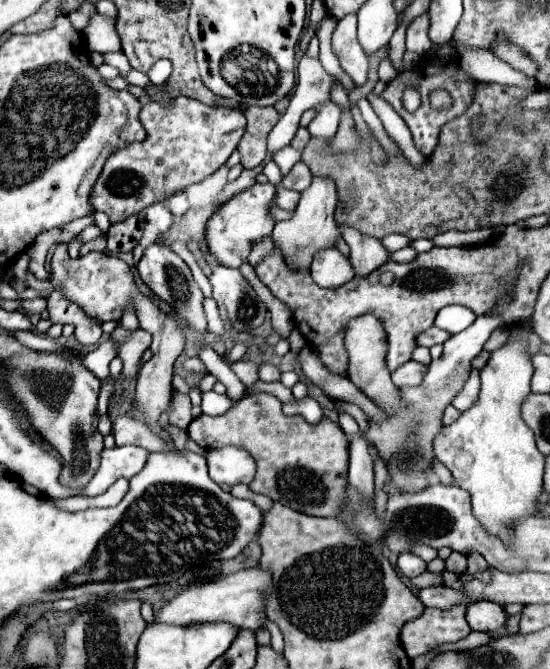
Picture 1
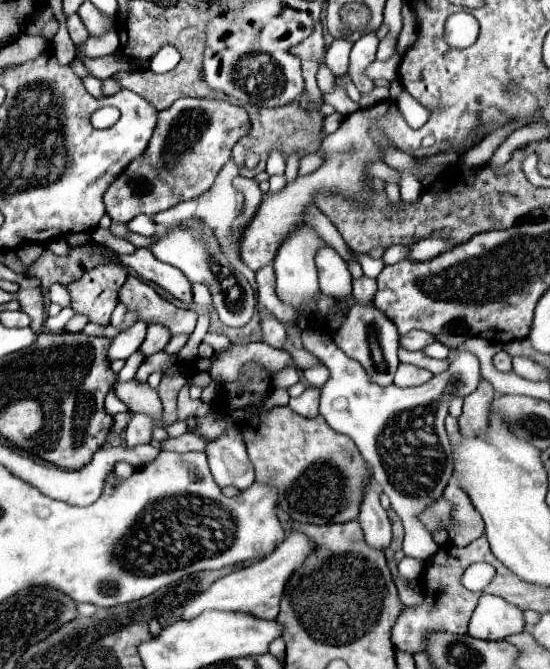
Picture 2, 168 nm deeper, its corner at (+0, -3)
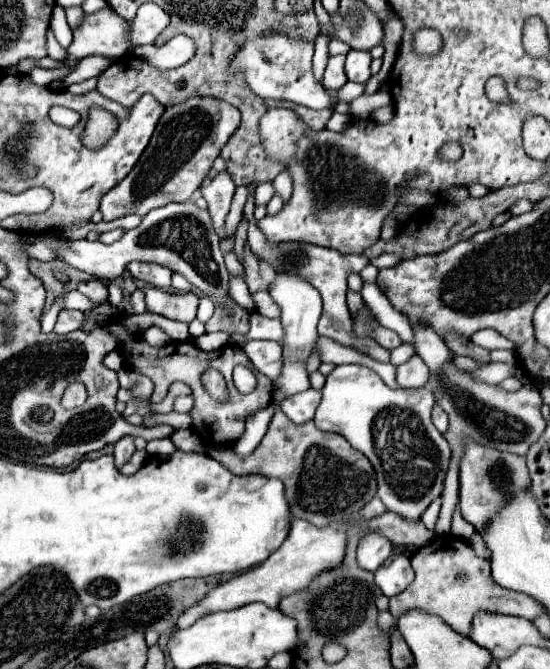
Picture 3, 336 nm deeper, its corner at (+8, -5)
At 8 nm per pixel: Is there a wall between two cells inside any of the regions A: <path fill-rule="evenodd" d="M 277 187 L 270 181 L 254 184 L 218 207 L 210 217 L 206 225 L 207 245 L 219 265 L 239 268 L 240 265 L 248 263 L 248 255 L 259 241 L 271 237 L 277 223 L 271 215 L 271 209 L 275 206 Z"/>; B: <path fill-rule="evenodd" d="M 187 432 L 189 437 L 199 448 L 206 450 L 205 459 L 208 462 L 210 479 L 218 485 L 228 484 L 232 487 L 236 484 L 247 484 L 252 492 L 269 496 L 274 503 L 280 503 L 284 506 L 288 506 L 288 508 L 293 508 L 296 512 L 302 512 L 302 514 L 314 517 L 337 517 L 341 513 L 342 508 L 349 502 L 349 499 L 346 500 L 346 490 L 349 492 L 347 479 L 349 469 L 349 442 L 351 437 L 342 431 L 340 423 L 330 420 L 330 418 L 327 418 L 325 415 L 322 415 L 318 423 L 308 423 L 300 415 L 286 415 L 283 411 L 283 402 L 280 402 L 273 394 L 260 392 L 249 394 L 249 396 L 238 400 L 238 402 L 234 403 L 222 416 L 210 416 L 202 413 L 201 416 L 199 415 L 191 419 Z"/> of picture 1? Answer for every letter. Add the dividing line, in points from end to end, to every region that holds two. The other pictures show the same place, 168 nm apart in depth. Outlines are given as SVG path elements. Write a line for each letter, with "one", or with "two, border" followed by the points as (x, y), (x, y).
A: one
B: two, border (206, 450), (209, 447), (228, 444), (243, 447), (255, 463), (254, 478), (248, 485)

